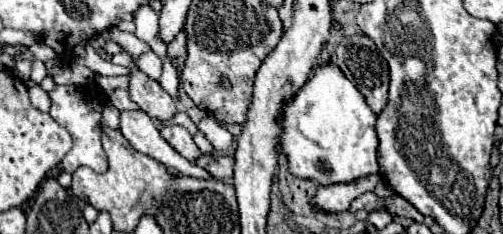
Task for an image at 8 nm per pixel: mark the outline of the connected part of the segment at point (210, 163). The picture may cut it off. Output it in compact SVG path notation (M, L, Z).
M201 155L195 163L205 167L205 171L209 171L215 179L229 179L235 167L235 159L227 155Z

